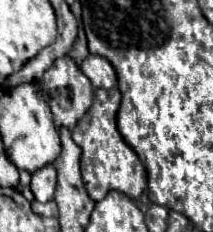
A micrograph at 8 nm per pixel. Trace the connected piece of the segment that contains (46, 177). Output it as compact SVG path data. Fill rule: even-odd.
M45 165L43 169L35 171L31 177L31 191L35 195L35 201L39 203L51 201L55 193L55 183L57 183L57 173L53 165Z

